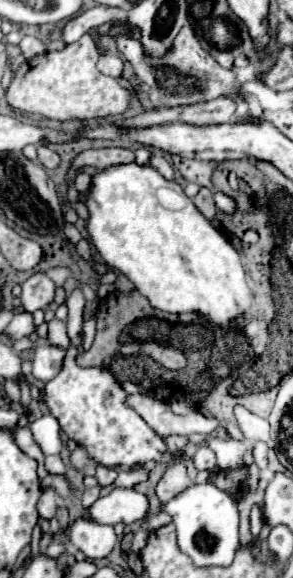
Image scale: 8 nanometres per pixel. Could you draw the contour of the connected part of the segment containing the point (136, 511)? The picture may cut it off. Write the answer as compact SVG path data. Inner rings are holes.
M113 489L105 497L97 499L87 515L105 525L135 523L145 519L149 509L147 495L135 489Z

